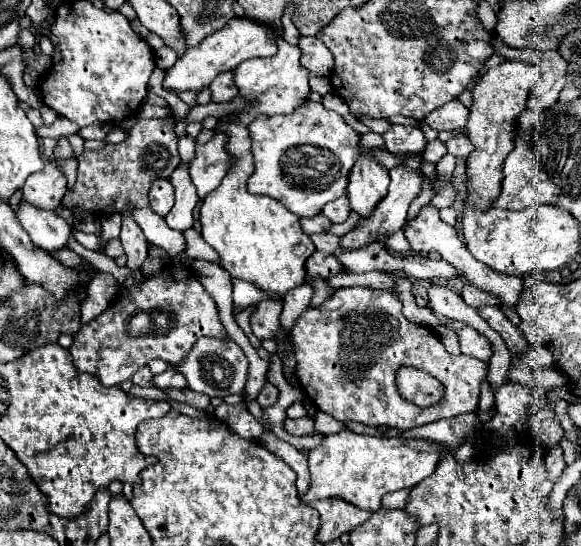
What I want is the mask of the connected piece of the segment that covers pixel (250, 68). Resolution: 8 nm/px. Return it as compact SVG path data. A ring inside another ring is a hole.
M277 40L279 50L271 58L251 58L235 68L235 84L239 94L255 100L259 114L289 114L309 98L309 70L301 64L301 50Z

